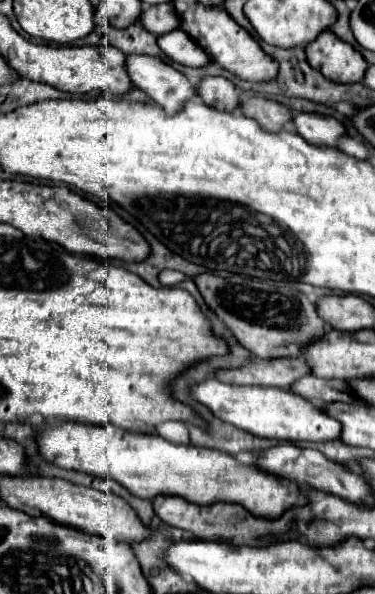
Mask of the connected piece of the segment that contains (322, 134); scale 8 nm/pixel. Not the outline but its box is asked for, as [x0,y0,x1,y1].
[292,113,346,147]

